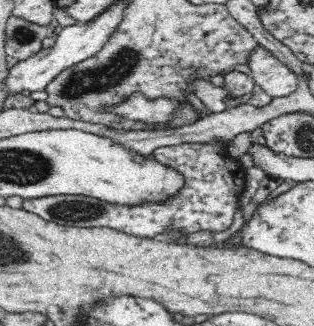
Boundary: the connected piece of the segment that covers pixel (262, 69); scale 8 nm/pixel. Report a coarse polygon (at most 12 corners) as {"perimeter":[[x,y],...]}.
{"perimeter":[[261,45],[250,52],[254,84],[272,98],[297,90],[297,73]]}

